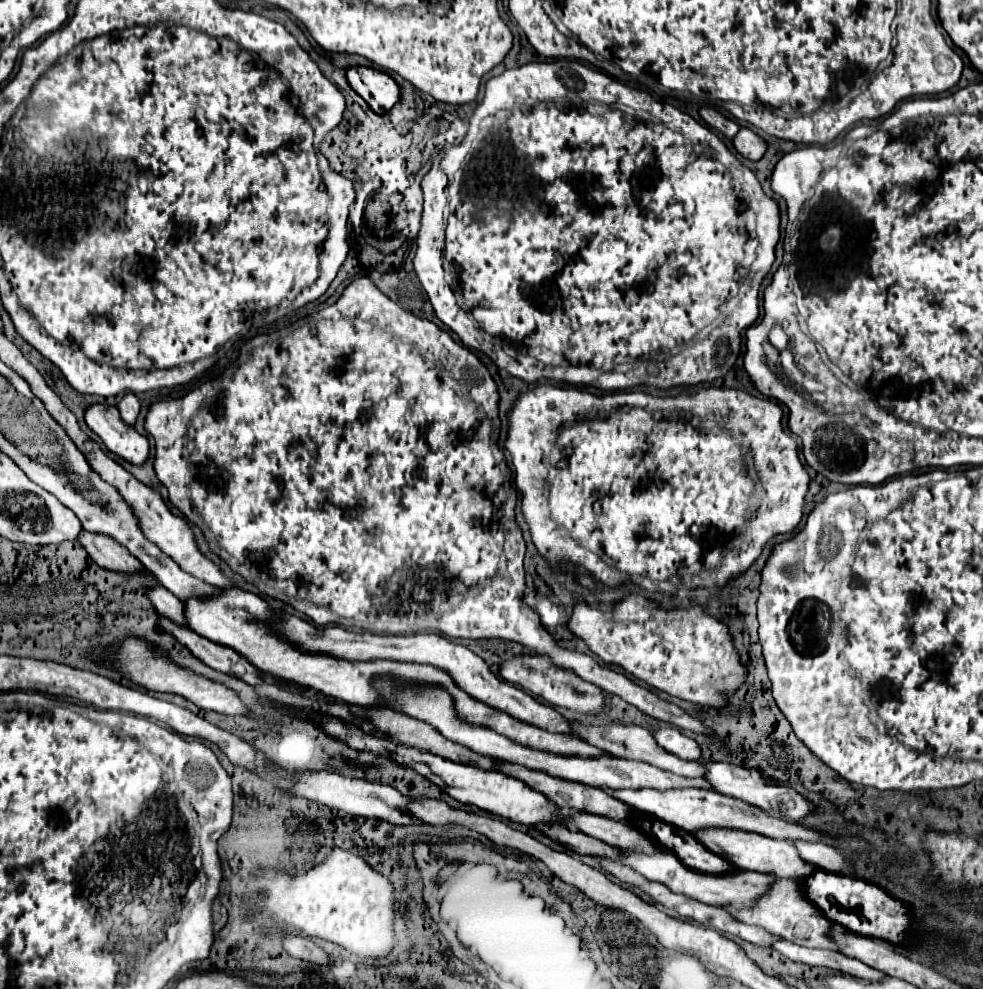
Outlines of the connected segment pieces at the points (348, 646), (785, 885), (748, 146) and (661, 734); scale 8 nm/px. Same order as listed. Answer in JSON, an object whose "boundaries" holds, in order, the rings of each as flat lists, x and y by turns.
{"boundaries":[[[284,614,280,620,276,620,274,628,278,634,286,636,290,642,294,642,298,648,310,650,310,652,324,652,332,654,336,658,344,660,372,660,372,658,392,658,392,660,412,660,412,662,428,662,432,666,444,668,456,678,456,684,472,694,474,698,480,698,482,702,488,702,490,706,502,706,502,710,508,710,508,714,516,714,516,718,524,718,524,722,532,722,536,726,544,726,546,730,556,732,570,732,566,718,562,718,556,710,550,706,544,706,536,702,530,694,526,694,522,688,506,682,504,678,490,672,488,664,470,652,466,646,454,644,438,634,372,634,372,632,352,632,344,630,342,626,314,626,310,622,300,620,294,614]],[[774,878,772,886,754,902,754,906,736,908,736,906,728,904,728,906,722,906,722,910,726,910,738,922,744,922,748,926,760,926,766,932,770,932,772,936,780,936,790,942,798,942,800,946,824,946,824,948,836,950,836,946,832,946,832,942,828,942,828,938,824,938,824,930,828,930,828,926,836,926,836,924,828,922,828,918,820,916,820,910,816,910,814,906,808,906,808,902,804,902,804,898,800,898,800,892,796,892,796,880]],[[742,128,732,142,734,142,734,148,746,160,752,160,752,162,760,160,764,156,764,152,766,152,766,142,758,134,754,134,752,130,748,130,748,128]],[[660,728,654,732,654,740,658,746,668,750,670,754,682,758,682,760,698,760,700,758,700,746,690,736,682,734,678,728]]]}

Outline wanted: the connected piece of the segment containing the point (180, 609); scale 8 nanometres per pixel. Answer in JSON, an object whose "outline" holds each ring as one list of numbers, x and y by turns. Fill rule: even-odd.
{"outline":[[154,586,150,590,150,598,152,598,152,604,156,606,158,614,166,616,168,620,172,620,174,624,178,624,182,628,188,628,188,622,184,618,184,604,170,590,166,590,164,586]]}

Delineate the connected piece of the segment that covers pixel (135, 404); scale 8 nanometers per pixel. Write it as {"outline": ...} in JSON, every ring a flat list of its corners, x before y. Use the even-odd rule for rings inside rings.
{"outline":[[126,394,120,402,118,402,118,410,120,410,120,416,126,424,134,426,136,424,136,418,140,414,140,402,134,394]]}

